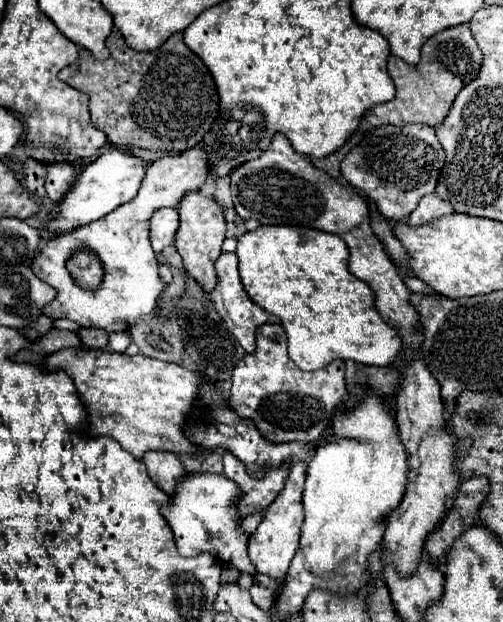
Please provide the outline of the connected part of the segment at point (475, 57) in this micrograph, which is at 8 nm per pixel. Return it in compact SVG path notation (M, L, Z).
M468 24L446 28L434 34L428 42L424 42L422 52L420 52L420 62L416 66L406 64L398 56L390 56L388 72L396 84L396 96L390 102L376 104L374 108L370 108L364 114L364 120L368 120L372 126L384 126L384 124L400 126L400 124L410 124L410 122L438 126L446 118L460 88L464 88L468 80L476 78L480 60L482 56Z

